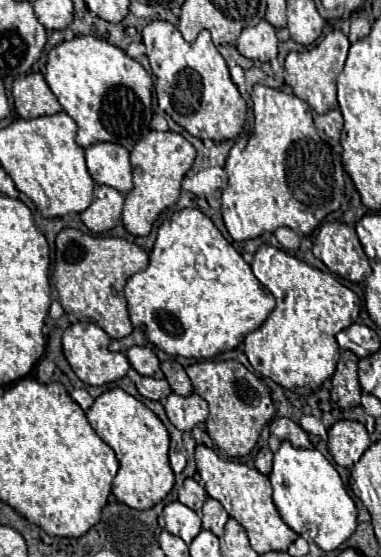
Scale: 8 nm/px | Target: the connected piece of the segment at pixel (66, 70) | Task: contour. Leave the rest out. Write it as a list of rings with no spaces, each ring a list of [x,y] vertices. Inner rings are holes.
[[[75,36],[69,42],[57,44],[47,54],[45,80],[51,92],[57,96],[63,110],[77,122],[79,126],[77,144],[81,148],[87,148],[97,142],[115,142],[125,146],[127,150],[133,150],[135,142],[149,134],[149,122],[153,116],[153,110],[151,110],[153,80],[139,62],[135,62],[121,48],[109,44],[107,40],[99,40],[95,36]]]

